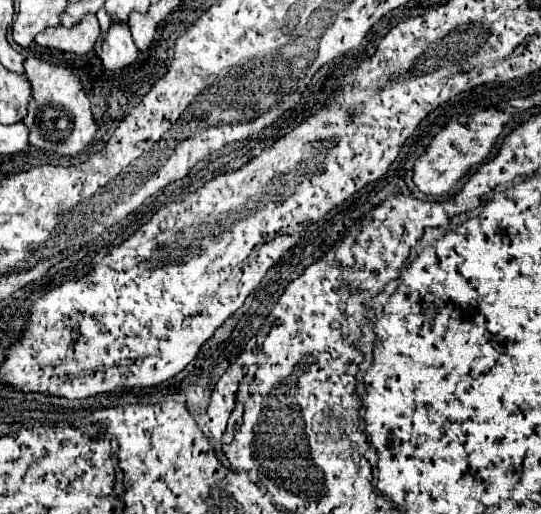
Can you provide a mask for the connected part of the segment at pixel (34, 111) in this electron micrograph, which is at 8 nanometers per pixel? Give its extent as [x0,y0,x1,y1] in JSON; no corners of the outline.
[23,57,97,155]

